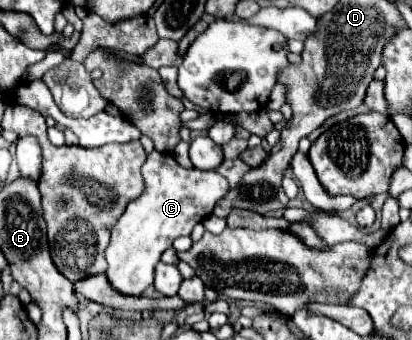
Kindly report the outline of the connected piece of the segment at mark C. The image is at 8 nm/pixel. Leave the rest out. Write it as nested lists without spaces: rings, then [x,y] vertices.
[[[153,151],[143,165],[145,193],[131,201],[111,229],[111,243],[105,251],[109,263],[105,275],[109,285],[121,295],[139,297],[153,285],[153,271],[165,249],[173,245],[177,237],[191,235],[191,229],[211,215],[215,203],[229,191],[229,183],[217,171],[199,171],[181,167],[173,155]]]

